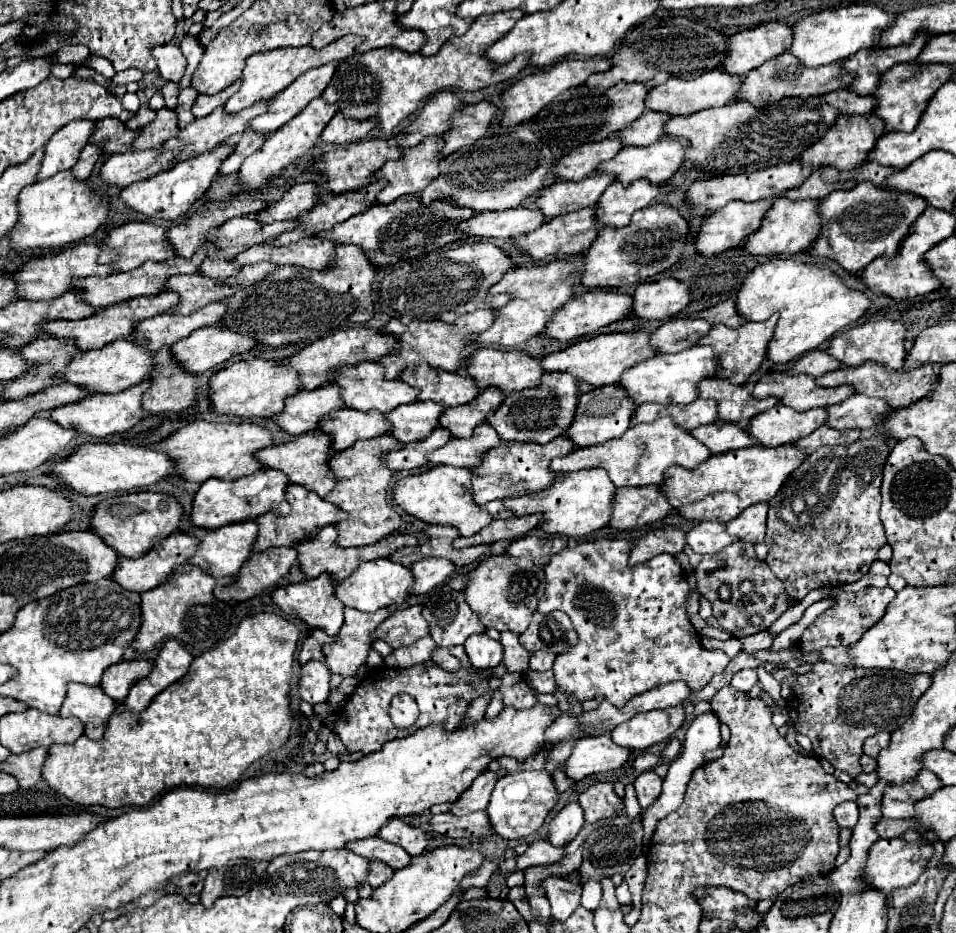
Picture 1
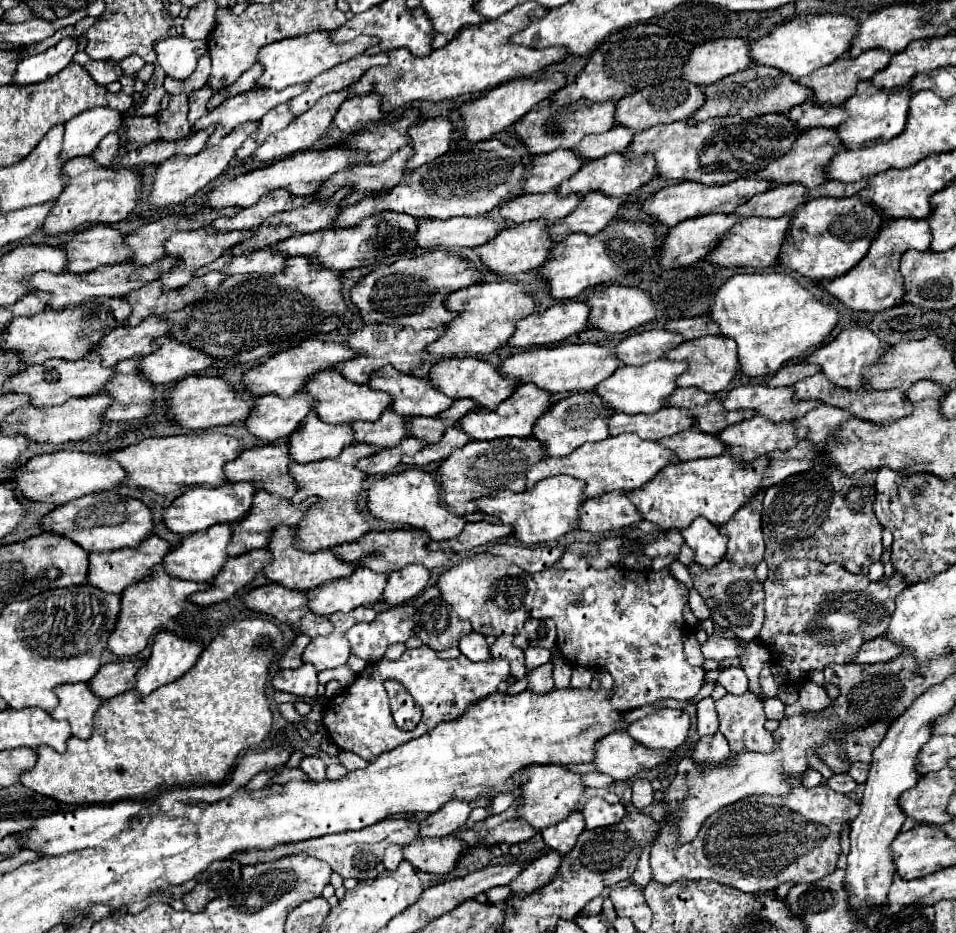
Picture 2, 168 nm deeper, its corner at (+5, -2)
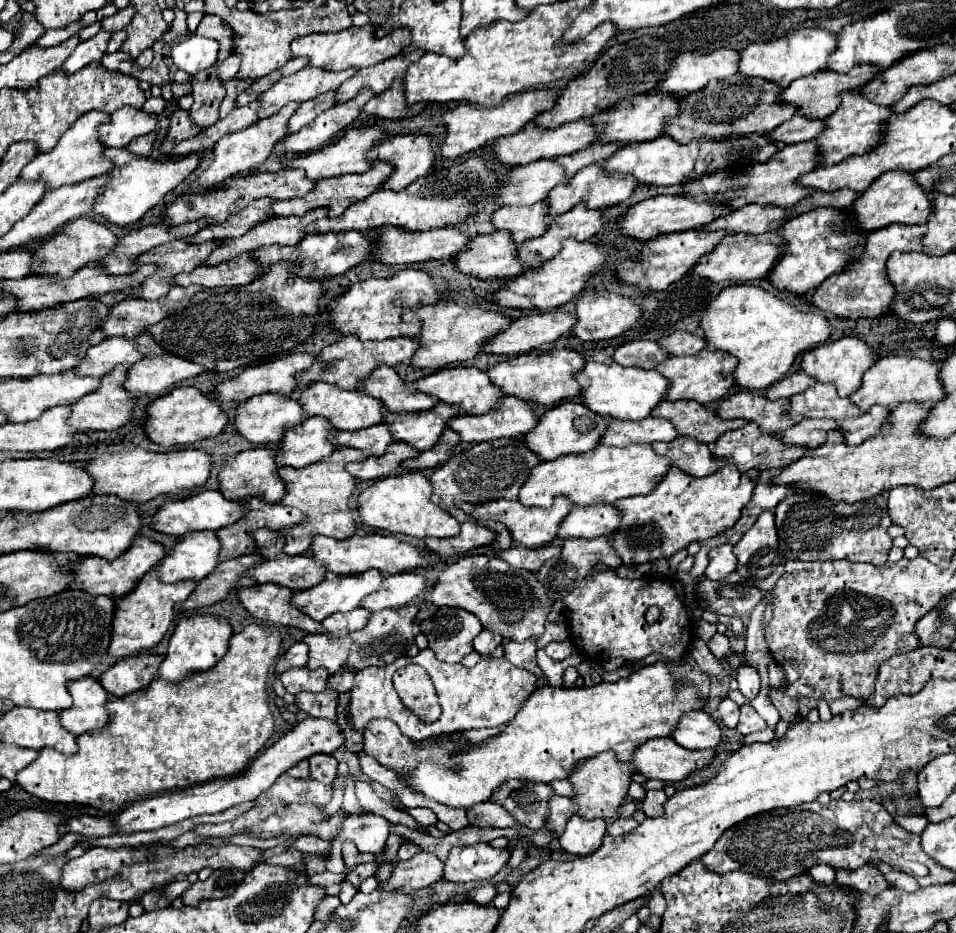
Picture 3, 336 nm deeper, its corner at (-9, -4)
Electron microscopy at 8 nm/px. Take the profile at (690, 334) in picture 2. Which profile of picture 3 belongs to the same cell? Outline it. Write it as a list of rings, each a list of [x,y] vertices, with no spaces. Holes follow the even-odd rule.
[[[673,332],[665,338],[661,338],[659,344],[671,356],[693,356],[707,346],[707,342],[701,336],[695,336],[695,334],[689,334],[689,332]]]

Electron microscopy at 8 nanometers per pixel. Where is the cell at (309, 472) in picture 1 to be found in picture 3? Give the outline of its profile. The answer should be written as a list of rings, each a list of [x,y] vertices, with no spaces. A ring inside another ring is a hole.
[[[265,446],[229,456],[225,460],[225,466],[219,470],[219,492],[233,502],[243,500],[247,496],[259,496],[265,502],[279,502],[285,496],[285,484],[281,482],[277,468],[279,466],[275,464],[275,450]]]

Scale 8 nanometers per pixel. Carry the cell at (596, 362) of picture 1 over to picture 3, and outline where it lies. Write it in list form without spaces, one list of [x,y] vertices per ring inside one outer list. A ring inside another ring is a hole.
[[[551,350],[551,352],[527,352],[509,360],[503,360],[495,364],[493,368],[487,370],[489,378],[493,380],[495,386],[501,388],[505,396],[517,396],[519,400],[543,404],[543,406],[553,406],[559,404],[565,398],[577,396],[579,384],[573,380],[573,374],[585,366],[585,360],[577,352],[567,352],[567,350]]]

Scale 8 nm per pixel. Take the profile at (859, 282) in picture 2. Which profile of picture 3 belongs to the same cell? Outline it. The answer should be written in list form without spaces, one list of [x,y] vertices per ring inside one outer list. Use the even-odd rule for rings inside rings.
[[[891,224],[881,230],[869,232],[867,234],[867,250],[863,250],[863,260],[859,260],[859,264],[851,264],[851,268],[847,268],[847,272],[839,272],[839,276],[829,276],[813,292],[811,304],[819,310],[831,312],[837,318],[849,318],[849,320],[877,318],[877,316],[885,314],[893,300],[893,294],[895,294],[895,288],[887,280],[887,272],[885,272],[887,258],[895,250],[899,250],[899,252],[921,252],[923,250],[921,238],[905,240],[903,232],[905,232],[905,228],[901,228],[901,224]]]

